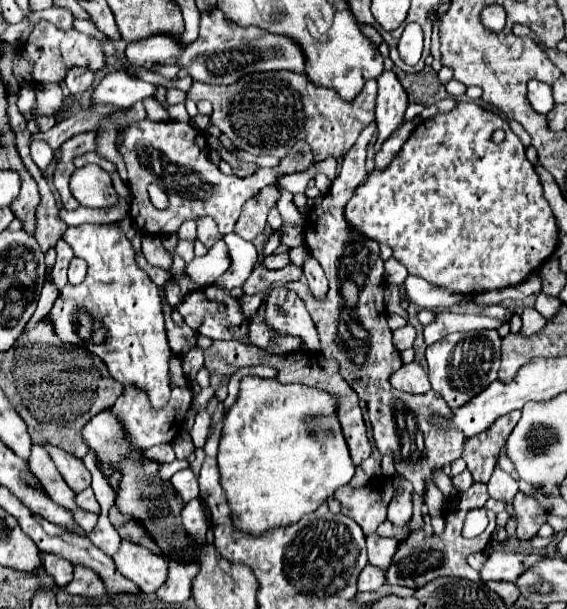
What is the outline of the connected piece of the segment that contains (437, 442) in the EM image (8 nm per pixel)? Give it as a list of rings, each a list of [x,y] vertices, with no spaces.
[[[369,122],[353,148],[345,154],[341,172],[333,180],[329,192],[325,194],[319,208],[311,208],[305,214],[303,234],[305,246],[311,256],[321,264],[325,276],[329,280],[329,296],[317,304],[313,296],[309,296],[309,288],[303,284],[285,284],[287,290],[295,292],[307,306],[315,328],[321,340],[321,354],[327,360],[335,360],[339,364],[339,372],[343,380],[357,392],[361,400],[367,402],[369,420],[373,426],[375,446],[381,456],[393,456],[397,474],[409,480],[415,492],[423,498],[427,482],[433,482],[433,472],[441,470],[447,462],[453,462],[461,456],[461,446],[465,436],[461,432],[439,432],[437,428],[429,428],[427,416],[429,412],[449,414],[449,406],[445,400],[429,390],[425,394],[405,394],[393,392],[389,384],[389,376],[401,368],[401,356],[391,344],[391,330],[387,326],[387,308],[383,302],[385,292],[385,272],[383,260],[379,256],[379,244],[373,240],[365,240],[343,224],[341,206],[353,194],[353,188],[365,180],[365,154],[367,144],[377,130],[377,122]]]

